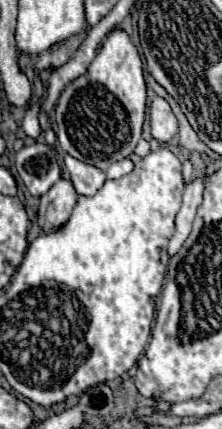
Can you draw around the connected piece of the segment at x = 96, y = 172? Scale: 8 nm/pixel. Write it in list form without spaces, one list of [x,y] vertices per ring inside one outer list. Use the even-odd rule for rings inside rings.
[[[64,155],[64,167],[70,175],[76,193],[80,195],[94,195],[94,191],[98,191],[98,187],[102,187],[102,183],[106,181],[104,171],[94,165],[82,163],[70,155]]]

